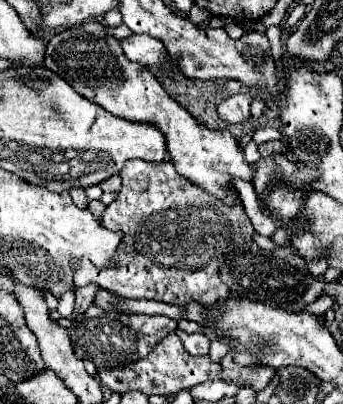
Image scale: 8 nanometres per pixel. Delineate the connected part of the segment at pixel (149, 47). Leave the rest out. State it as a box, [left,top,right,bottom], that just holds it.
[118,34,170,66]

